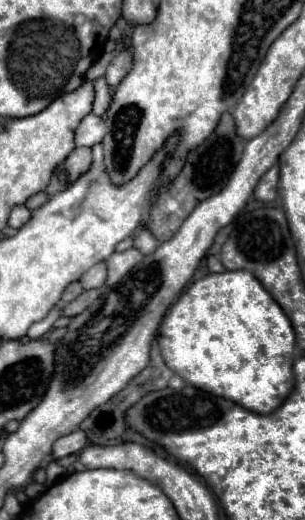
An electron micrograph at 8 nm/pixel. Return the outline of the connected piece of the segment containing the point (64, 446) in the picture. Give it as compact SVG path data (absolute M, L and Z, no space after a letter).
M76 431L76 433L64 435L64 437L54 441L54 445L52 445L52 457L62 459L62 457L66 457L70 453L78 453L84 445L86 445L86 433Z

